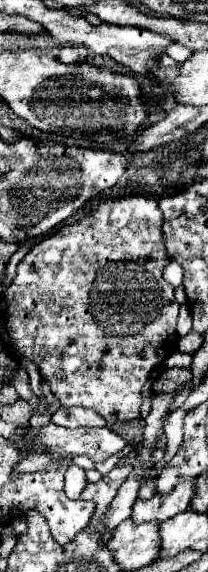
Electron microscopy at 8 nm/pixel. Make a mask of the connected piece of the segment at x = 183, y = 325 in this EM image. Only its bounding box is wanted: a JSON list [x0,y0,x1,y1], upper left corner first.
[176,305,192,335]

